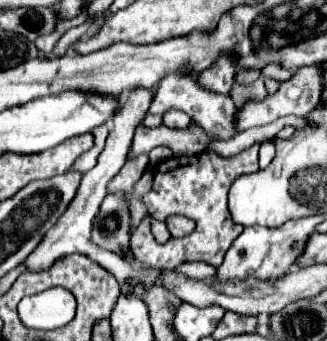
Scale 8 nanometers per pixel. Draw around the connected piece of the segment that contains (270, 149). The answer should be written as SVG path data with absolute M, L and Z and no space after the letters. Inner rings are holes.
M265 141L259 150L259 167L264 169L271 163L275 156L275 145L271 141Z

